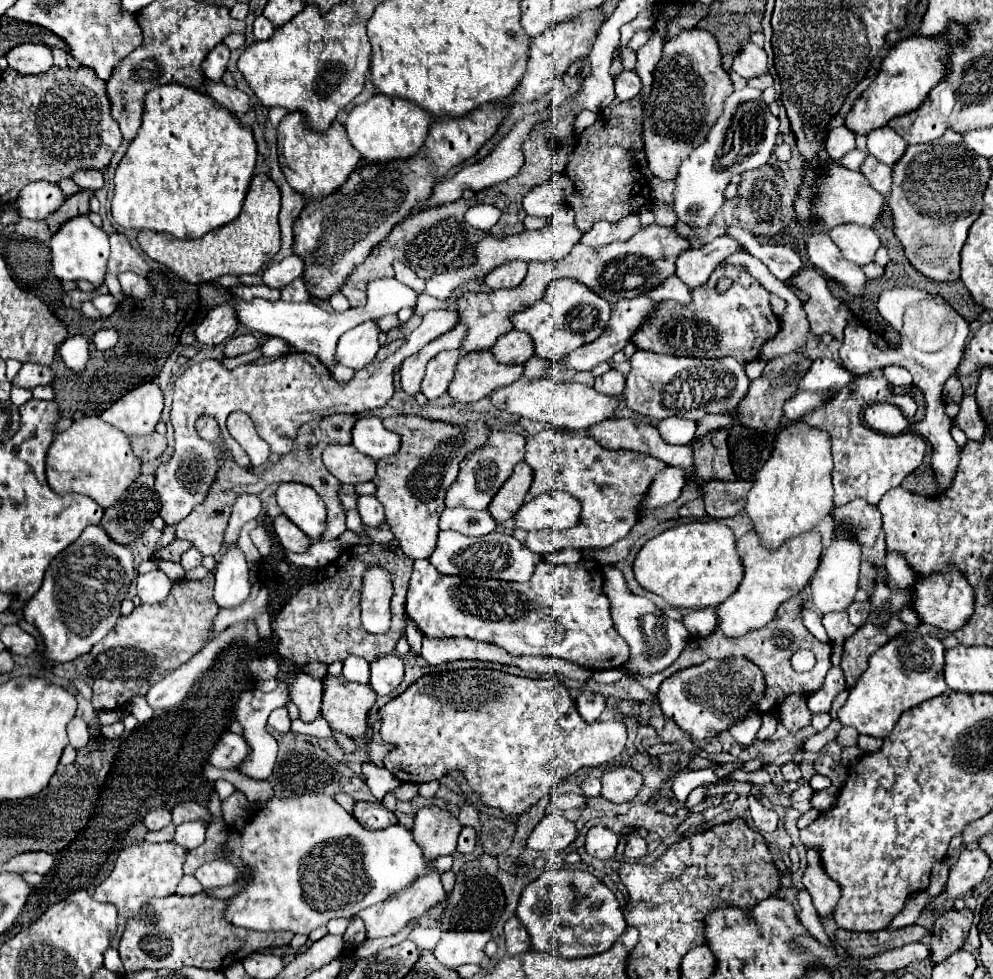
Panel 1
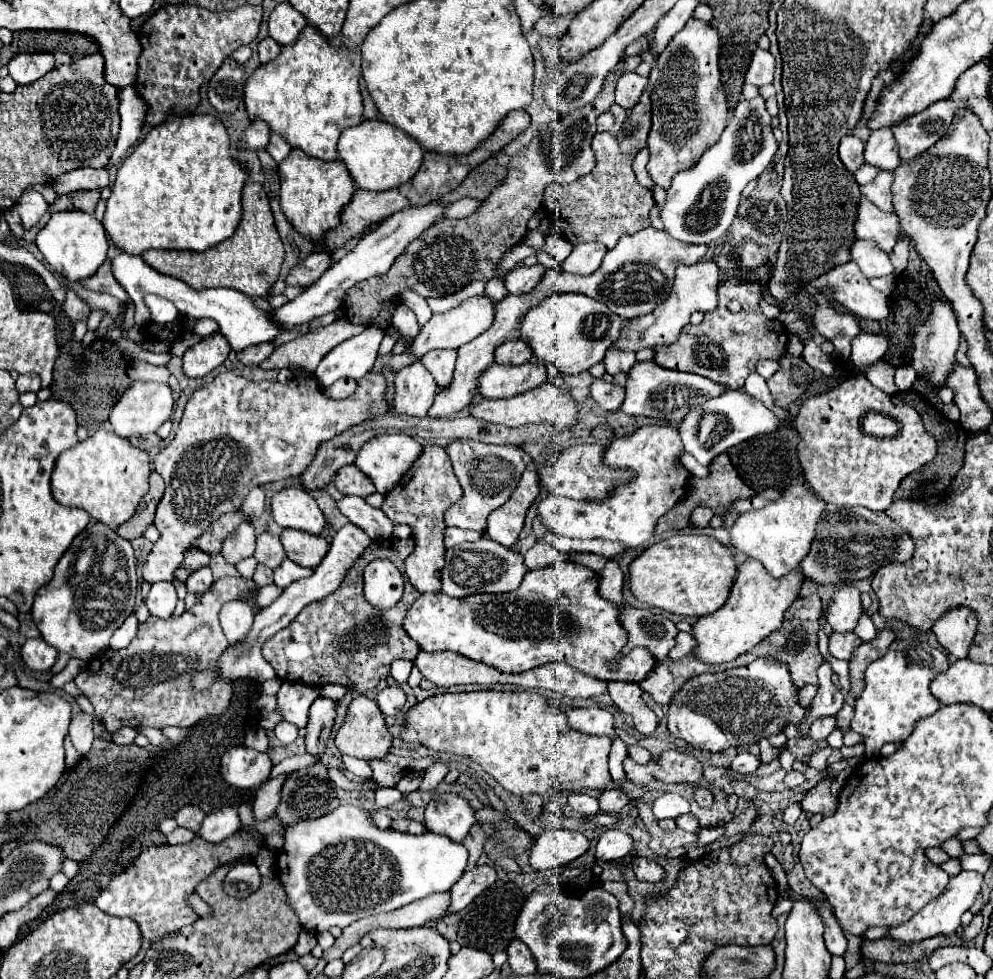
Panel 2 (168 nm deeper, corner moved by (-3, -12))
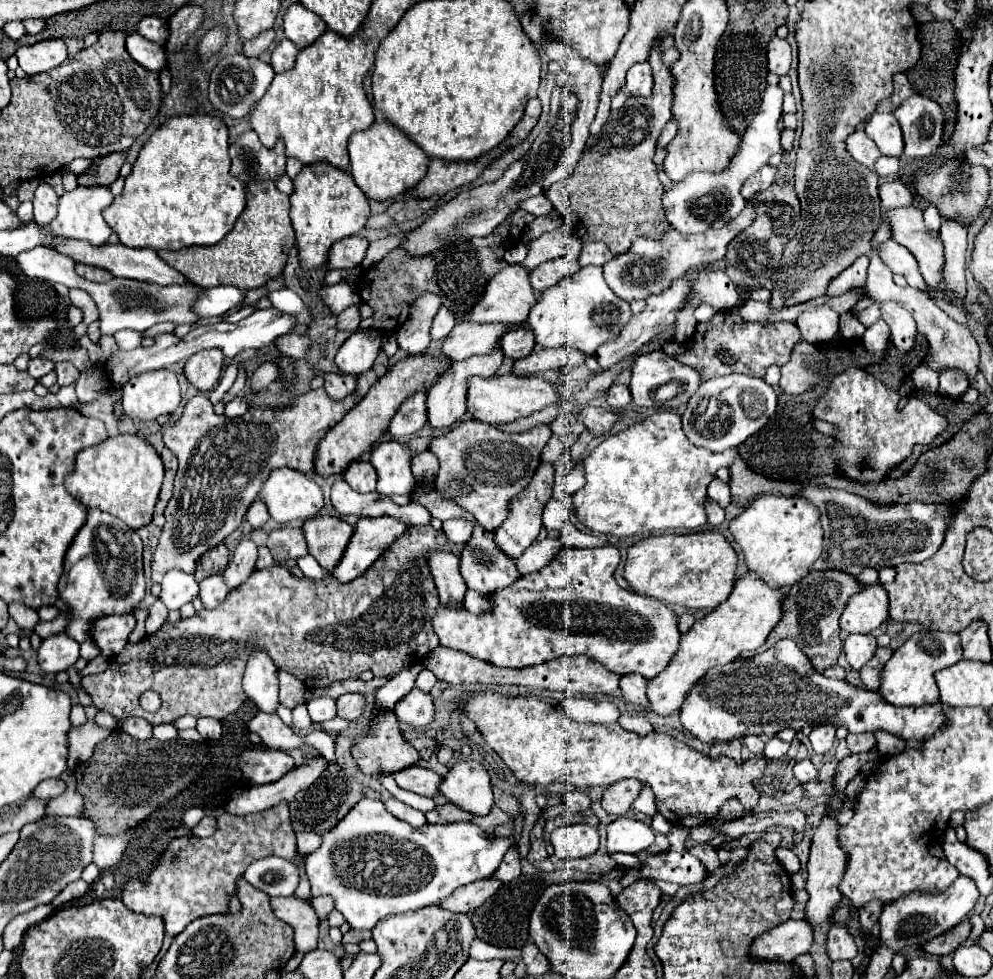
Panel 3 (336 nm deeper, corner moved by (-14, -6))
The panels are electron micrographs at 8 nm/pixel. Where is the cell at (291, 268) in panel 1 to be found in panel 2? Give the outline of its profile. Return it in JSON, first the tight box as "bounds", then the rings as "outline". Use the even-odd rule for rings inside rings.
{"bounds":[287,252,333,286],"outline":[[[313,252],[303,264],[299,264],[299,268],[293,268],[291,276],[287,278],[289,286],[311,286],[315,280],[319,280],[319,276],[329,270],[333,264],[333,258],[329,252]]]}

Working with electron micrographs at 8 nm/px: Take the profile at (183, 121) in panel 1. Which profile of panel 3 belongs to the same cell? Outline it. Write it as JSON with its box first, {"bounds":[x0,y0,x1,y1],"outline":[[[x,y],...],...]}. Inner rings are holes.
{"bounds":[102,114,246,250],"outline":[[[194,114],[166,120],[140,148],[140,154],[126,178],[122,196],[102,212],[106,224],[118,234],[120,242],[130,248],[180,250],[188,246],[212,246],[232,228],[246,204],[246,184],[230,174],[228,126],[218,116]]]}

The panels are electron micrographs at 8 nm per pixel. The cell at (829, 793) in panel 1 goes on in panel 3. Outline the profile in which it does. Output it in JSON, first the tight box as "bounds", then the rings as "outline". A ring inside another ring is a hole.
{"bounds":[832,750,880,802],"outline":[[[868,750],[868,752],[860,752],[860,754],[850,754],[844,760],[840,760],[840,764],[836,768],[836,774],[834,774],[834,780],[832,780],[834,796],[838,800],[846,802],[846,794],[844,794],[846,784],[860,772],[860,766],[864,766],[866,762],[878,760],[878,758],[880,758],[880,754],[876,750]]]}

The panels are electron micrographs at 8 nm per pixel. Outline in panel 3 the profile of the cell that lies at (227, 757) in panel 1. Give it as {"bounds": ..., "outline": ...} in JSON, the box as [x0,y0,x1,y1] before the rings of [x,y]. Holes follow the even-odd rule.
{"bounds":[240,748,294,784],"outline":[[[248,748],[240,756],[240,770],[252,784],[270,784],[294,770],[294,760],[288,752],[272,748]]]}

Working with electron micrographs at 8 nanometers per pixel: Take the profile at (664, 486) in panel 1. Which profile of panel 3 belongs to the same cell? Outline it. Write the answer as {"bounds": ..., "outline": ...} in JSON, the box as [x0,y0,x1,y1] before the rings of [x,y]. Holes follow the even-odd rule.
{"bounds":[682,374,776,452],"outline":[[[730,374],[730,376],[720,376],[720,378],[710,378],[706,382],[702,382],[700,390],[690,398],[688,408],[682,416],[682,424],[684,424],[684,432],[688,436],[688,440],[696,446],[702,446],[710,452],[724,452],[728,448],[736,448],[740,446],[746,438],[750,438],[752,434],[756,434],[762,426],[766,426],[768,418],[776,412],[776,392],[770,384],[764,382],[764,378],[750,378],[750,376],[742,376],[742,374]],[[702,398],[718,398],[722,404],[728,406],[730,410],[730,426],[726,430],[726,434],[722,438],[704,438],[702,434],[698,434],[692,426],[692,414],[696,410],[696,406],[702,402]]]}

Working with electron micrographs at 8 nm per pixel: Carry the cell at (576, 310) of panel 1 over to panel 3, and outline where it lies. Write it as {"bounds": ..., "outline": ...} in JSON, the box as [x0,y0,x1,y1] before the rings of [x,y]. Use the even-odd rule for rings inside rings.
{"bounds":[528,266,630,356],"outline":[[[584,266],[576,274],[562,278],[556,286],[542,292],[540,300],[528,314],[528,324],[542,348],[572,346],[582,350],[582,354],[592,356],[596,354],[598,346],[618,338],[626,322],[630,322],[630,316],[630,304],[610,290],[610,286],[604,282],[602,268]]]}

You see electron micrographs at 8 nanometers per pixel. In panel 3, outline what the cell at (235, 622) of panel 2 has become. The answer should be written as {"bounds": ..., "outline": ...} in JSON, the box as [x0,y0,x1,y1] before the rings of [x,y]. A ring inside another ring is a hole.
{"bounds":[244,648,278,714],"outline":[[[254,648],[244,672],[244,692],[262,712],[272,714],[278,704],[278,676],[272,658],[262,648]]]}

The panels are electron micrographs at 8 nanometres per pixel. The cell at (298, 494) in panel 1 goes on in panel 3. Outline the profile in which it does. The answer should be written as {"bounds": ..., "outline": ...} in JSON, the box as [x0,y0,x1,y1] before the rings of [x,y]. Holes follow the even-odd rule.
{"bounds":[260,468,324,524],"outline":[[[292,468],[274,470],[264,482],[260,498],[266,502],[272,520],[278,524],[314,518],[324,506],[322,490],[312,476]]]}

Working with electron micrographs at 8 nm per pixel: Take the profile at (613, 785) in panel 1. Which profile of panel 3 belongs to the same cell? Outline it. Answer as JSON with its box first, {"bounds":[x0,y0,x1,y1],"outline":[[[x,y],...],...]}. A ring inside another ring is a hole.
{"bounds":[602,778,640,816],"outline":[[[634,778],[616,782],[608,786],[608,790],[602,796],[602,808],[614,816],[624,816],[630,808],[632,802],[640,794],[640,782],[634,782]]]}

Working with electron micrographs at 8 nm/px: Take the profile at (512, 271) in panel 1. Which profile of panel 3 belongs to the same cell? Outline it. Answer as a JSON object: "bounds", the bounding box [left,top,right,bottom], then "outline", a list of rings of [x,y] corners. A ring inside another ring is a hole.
{"bounds":[528,258,580,292],"outline":[[[556,258],[556,260],[548,260],[548,262],[542,262],[540,266],[536,266],[528,278],[536,292],[544,292],[550,286],[558,284],[562,278],[566,278],[578,270],[580,270],[580,266],[576,260]]]}

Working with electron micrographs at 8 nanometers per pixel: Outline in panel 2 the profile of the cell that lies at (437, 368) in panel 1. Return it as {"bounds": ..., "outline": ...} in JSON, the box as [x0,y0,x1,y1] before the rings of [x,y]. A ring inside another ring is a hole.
{"bounds":[421,350,457,386],"outline":[[[431,350],[421,356],[421,364],[433,374],[437,386],[445,386],[447,382],[451,382],[455,360],[457,350]]]}

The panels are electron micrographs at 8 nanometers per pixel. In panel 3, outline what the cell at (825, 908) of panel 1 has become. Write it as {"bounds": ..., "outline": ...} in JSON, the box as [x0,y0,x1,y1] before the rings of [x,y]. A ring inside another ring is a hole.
{"bounds":[826,926,856,960],"outline":[[[830,926],[828,942],[826,942],[828,956],[832,960],[852,960],[856,956],[856,942],[846,926]]]}

